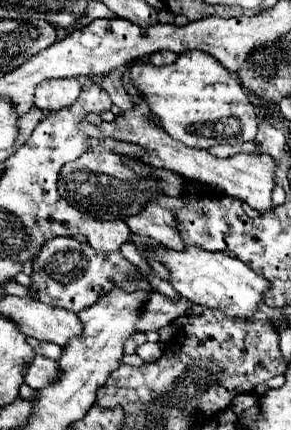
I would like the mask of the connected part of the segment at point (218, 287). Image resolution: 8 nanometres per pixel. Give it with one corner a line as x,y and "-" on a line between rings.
184,245
182,251
172,251
168,247
152,247
156,251
154,259
170,271
172,287
188,301
224,309
232,317
252,317
262,303
262,293
270,283
254,273
248,265
230,257
222,251
206,251
196,245

